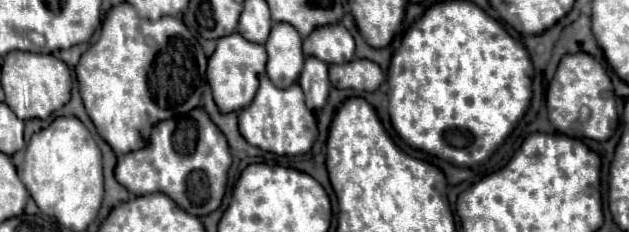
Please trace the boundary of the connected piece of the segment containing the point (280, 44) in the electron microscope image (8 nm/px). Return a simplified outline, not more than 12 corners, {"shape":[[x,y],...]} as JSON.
{"shape":[[288,23],[268,37],[266,75],[280,89],[304,65],[302,39]]}

